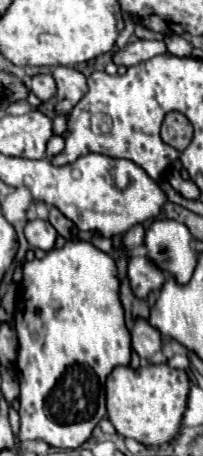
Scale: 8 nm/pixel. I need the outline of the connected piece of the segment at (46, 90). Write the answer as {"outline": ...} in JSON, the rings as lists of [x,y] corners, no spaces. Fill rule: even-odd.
{"outline":[[[44,74],[44,76],[34,76],[30,82],[32,92],[40,98],[40,100],[48,100],[56,94],[56,82],[52,78],[52,74]]]}

